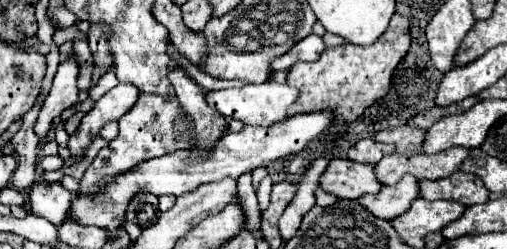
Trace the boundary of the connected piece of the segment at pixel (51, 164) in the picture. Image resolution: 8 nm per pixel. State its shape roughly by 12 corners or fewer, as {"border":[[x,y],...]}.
{"border":[[58,154],[39,159],[45,171],[55,171],[64,165]]}

